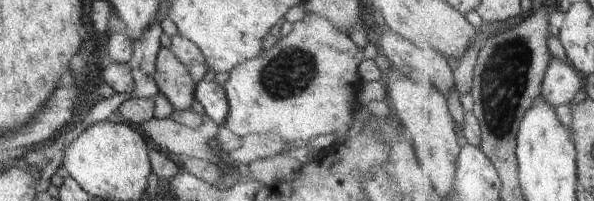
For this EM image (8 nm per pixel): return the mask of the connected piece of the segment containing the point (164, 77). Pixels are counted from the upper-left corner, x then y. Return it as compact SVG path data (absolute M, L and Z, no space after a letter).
M162 47L158 51L154 78L159 91L172 104L173 109L191 109L196 84L189 70L170 49Z

